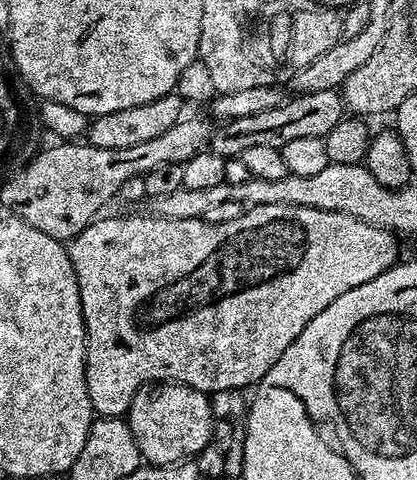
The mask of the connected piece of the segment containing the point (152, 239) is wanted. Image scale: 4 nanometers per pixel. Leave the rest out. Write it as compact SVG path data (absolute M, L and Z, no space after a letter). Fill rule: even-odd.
M257 206L248 207L239 218L231 222L210 224L205 219L198 220L164 220L161 216L107 216L92 220L91 225L75 239L70 241L69 251L73 270L77 274L77 286L81 294L81 310L85 318L87 331L87 365L85 378L89 390L89 402L99 416L126 417L129 406L133 402L133 394L144 384L170 382L172 384L188 384L199 392L212 393L217 390L250 389L259 383L265 374L289 350L289 342L329 306L329 302L337 302L341 294L353 290L357 286L365 286L365 282L373 282L377 274L389 270L400 263L400 237L384 228L374 228L371 224L361 222L349 214L341 214L333 210L317 210L309 206Z

